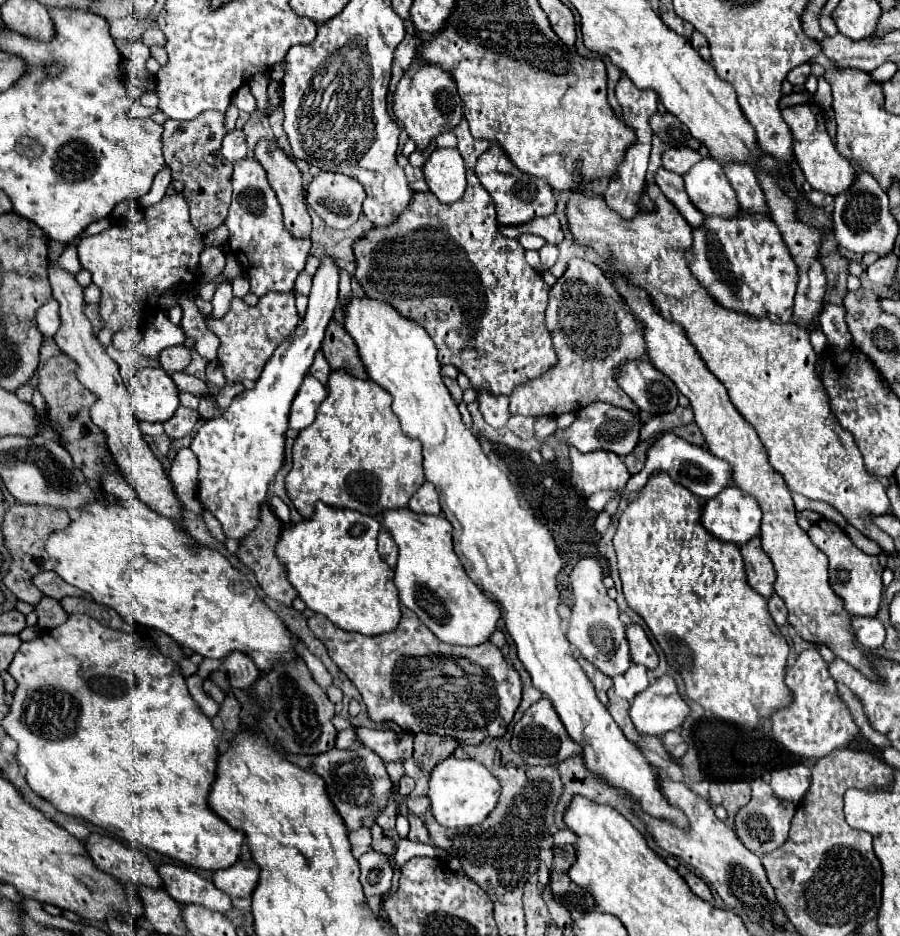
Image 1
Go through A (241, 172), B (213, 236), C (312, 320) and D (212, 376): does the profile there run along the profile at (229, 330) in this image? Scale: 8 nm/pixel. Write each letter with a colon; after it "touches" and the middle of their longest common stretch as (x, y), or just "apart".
A: touches (275, 291)
B: apart
C: touches (276, 348)
D: touches (221, 371)

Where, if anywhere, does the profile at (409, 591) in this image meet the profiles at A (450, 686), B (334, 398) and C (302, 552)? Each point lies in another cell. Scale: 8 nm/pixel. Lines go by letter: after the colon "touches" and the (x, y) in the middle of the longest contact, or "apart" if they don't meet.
A: touches (435, 634)
B: touches (392, 508)
C: touches (396, 587)

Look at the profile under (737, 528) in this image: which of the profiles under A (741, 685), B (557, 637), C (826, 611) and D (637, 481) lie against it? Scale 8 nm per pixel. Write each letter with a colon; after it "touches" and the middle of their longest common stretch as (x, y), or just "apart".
A: touches (710, 532)
B: apart
C: touches (754, 500)
D: touches (717, 492)

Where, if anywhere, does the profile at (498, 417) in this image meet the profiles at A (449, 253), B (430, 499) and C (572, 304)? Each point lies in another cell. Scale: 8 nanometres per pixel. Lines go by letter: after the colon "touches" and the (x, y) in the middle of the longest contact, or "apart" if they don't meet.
A: touches (493, 394)
B: apart
C: touches (509, 404)

